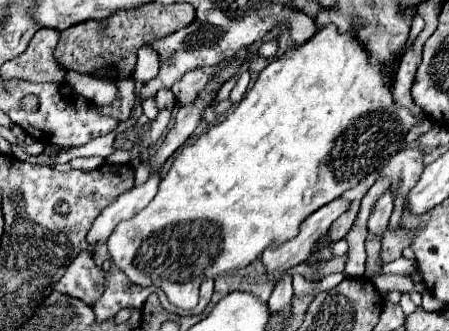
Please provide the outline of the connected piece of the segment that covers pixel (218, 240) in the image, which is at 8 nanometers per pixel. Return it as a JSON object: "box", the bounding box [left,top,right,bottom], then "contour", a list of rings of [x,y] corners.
{"box":[107,24,417,308],"contour":[[[333,24],[325,26],[323,30],[319,30],[307,44],[303,44],[303,46],[299,46],[295,50],[289,50],[285,56],[281,56],[275,62],[271,62],[261,72],[259,80],[255,82],[255,86],[247,94],[249,96],[245,96],[227,114],[227,118],[221,124],[211,126],[193,144],[189,144],[189,146],[185,146],[185,148],[181,148],[177,152],[177,156],[175,156],[175,160],[171,164],[171,170],[163,176],[163,180],[159,184],[157,196],[143,210],[139,210],[133,218],[123,220],[121,224],[117,224],[117,228],[113,230],[113,234],[107,240],[111,260],[119,266],[119,270],[123,270],[127,274],[127,278],[131,282],[135,282],[137,286],[157,286],[157,288],[161,288],[167,294],[169,302],[179,306],[179,308],[195,308],[197,306],[199,286],[201,286],[201,282],[205,278],[217,278],[221,274],[245,268],[255,258],[259,258],[261,252],[267,246],[275,246],[275,244],[291,240],[299,232],[299,224],[301,224],[301,220],[305,220],[309,216],[309,212],[315,212],[323,204],[339,198],[345,190],[353,188],[359,180],[363,180],[363,174],[367,176],[375,168],[379,168],[381,152],[383,152],[383,164],[385,164],[393,152],[397,152],[397,150],[401,150],[405,146],[407,130],[417,124],[415,116],[407,108],[403,110],[401,106],[397,106],[393,102],[391,84],[385,84],[385,80],[383,80],[383,66],[369,64],[367,62],[367,52],[353,38],[353,32],[339,34],[339,30]]]}

